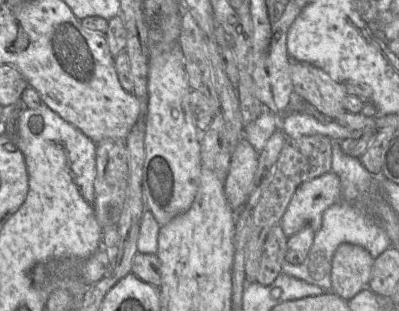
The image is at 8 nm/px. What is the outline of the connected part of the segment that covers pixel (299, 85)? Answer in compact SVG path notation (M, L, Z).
M291 60L290 77L294 92L321 114L336 119L346 111L344 83L334 81L324 70Z

